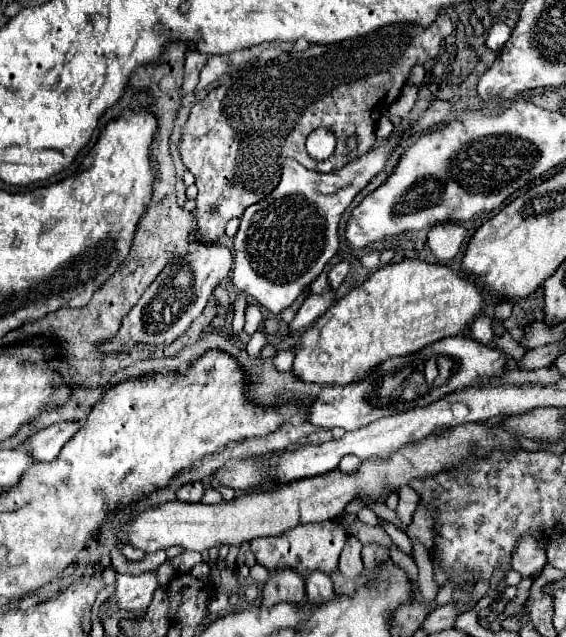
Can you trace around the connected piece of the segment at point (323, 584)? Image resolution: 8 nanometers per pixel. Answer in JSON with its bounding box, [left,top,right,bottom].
[306,572,334,602]

